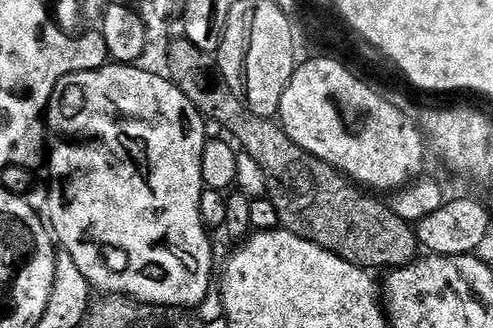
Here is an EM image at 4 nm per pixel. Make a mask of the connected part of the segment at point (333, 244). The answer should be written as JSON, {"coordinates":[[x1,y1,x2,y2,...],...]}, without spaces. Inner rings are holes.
{"coordinates":[[185,39,179,41,168,57,169,71,167,72,170,74,171,81,180,88,182,95,186,95,186,99,190,99,190,103,194,103,194,107,205,119,211,124,213,121,214,124,221,125,229,133,227,136,239,146,243,153,250,155,258,163,267,181,267,200,272,201,274,211,278,211,281,229,309,240,310,243,317,244,326,251,333,252,347,263,369,271,401,269,404,265,410,265,417,260,416,230,394,212,391,204,383,205,379,201,381,200,379,196,361,191,340,172,337,166,329,165,327,161,318,159,312,153,307,153,302,147,295,145,275,120,265,119,251,113,247,104,224,82,217,58,213,54,202,52,190,41]]}

